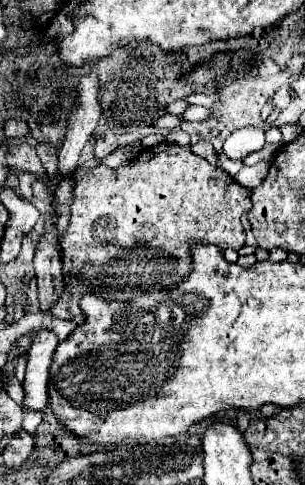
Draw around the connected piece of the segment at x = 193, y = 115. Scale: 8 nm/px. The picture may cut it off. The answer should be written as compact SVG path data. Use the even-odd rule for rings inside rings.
M191 105L191 107L183 113L183 119L185 119L185 121L207 121L207 119L211 119L211 117L213 117L211 109L207 109L207 107L197 107L197 105Z

